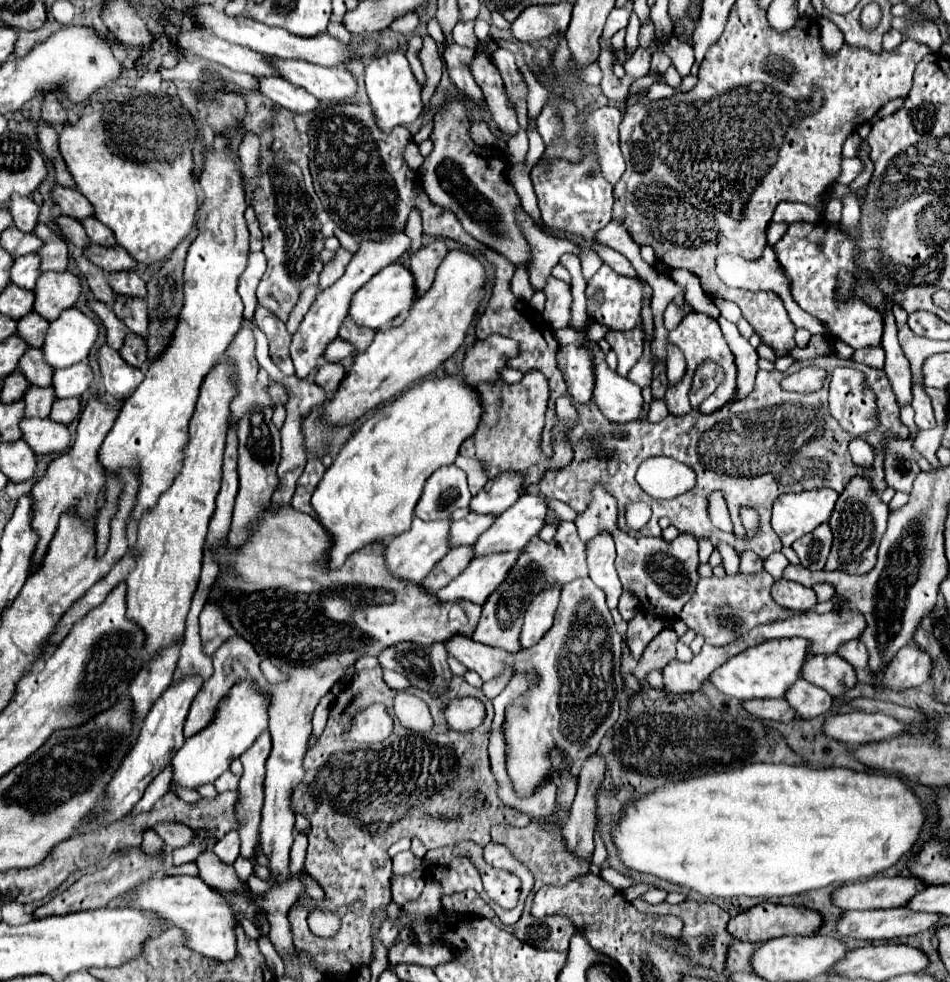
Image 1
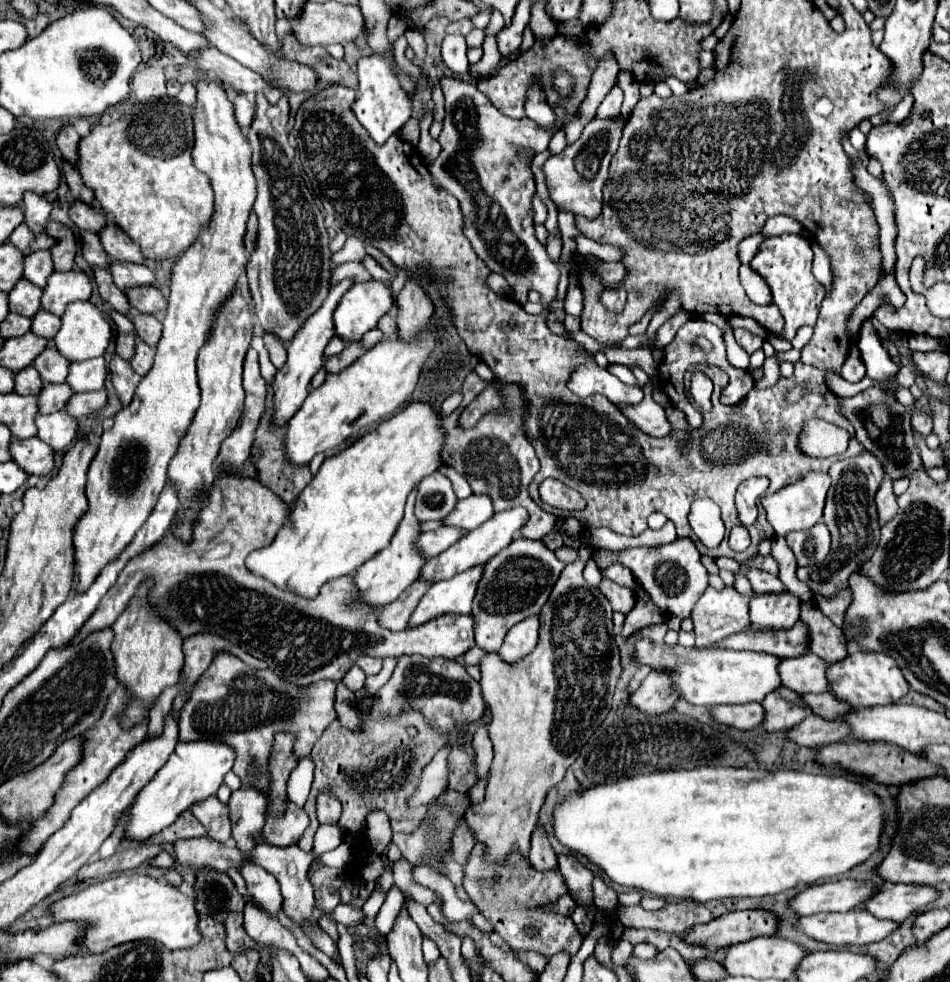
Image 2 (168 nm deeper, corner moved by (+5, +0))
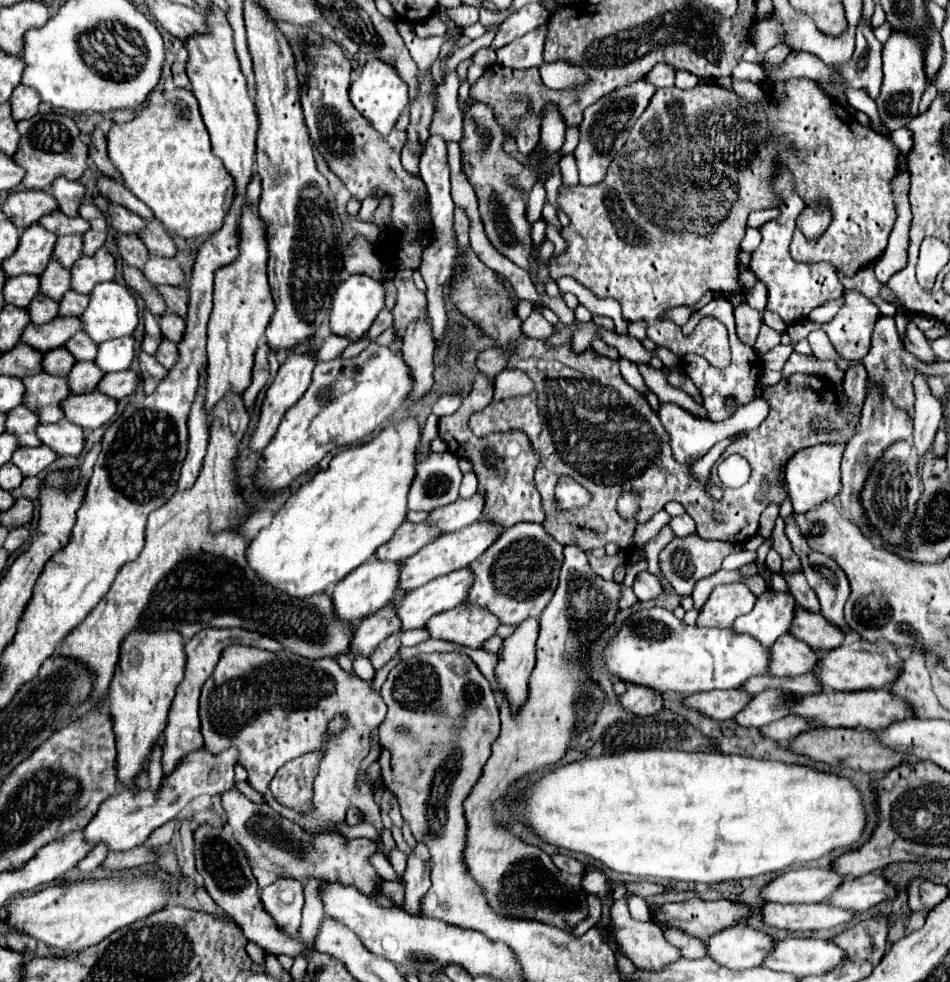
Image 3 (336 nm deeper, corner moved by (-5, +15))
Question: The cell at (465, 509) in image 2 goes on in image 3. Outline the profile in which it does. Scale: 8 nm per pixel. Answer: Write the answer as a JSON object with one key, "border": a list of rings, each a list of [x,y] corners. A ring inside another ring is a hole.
{"border":[[[474,494],[472,498],[464,500],[458,498],[456,504],[448,504],[444,508],[436,508],[428,514],[426,524],[438,528],[440,532],[456,532],[476,520],[480,520],[484,508],[484,500],[480,494]]]}

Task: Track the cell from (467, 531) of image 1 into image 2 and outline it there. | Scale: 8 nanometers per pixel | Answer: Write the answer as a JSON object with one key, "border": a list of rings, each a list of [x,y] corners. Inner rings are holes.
{"border":[[[440,527],[436,531],[430,531],[430,533],[422,533],[420,539],[418,539],[418,547],[422,551],[422,555],[426,555],[428,559],[430,557],[436,557],[440,555],[442,551],[446,551],[448,547],[452,547],[452,543],[456,543],[460,537],[464,537],[468,531],[460,529],[460,527]]]}

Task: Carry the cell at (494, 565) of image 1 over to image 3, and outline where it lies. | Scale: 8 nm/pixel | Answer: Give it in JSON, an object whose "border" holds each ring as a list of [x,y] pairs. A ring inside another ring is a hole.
{"border":[[[462,568],[462,570],[456,570],[456,572],[450,572],[446,576],[440,576],[436,580],[430,580],[428,584],[400,596],[396,600],[396,616],[400,618],[402,622],[402,632],[406,630],[416,630],[416,628],[422,628],[426,626],[428,618],[434,616],[434,614],[440,614],[444,610],[450,610],[450,608],[456,608],[458,604],[464,604],[464,596],[468,596],[468,586],[472,586],[472,572],[468,568]]]}

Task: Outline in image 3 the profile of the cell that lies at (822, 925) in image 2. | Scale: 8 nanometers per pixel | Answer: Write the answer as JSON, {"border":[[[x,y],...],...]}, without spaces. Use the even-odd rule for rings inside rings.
{"border":[[[776,904],[762,906],[762,922],[782,930],[824,930],[852,920],[852,912],[832,908],[830,904]]]}

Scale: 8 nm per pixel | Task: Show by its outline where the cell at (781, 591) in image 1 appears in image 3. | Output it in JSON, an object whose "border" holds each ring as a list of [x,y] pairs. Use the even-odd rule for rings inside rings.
{"border":[[[768,590],[756,600],[752,612],[734,620],[730,630],[736,634],[750,634],[764,648],[768,648],[776,642],[776,638],[788,634],[788,624],[792,624],[794,608],[796,600],[792,594]]]}

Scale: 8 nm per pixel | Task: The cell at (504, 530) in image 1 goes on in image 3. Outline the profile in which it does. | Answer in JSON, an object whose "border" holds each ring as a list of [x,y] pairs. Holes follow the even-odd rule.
{"border":[[[476,522],[476,524],[470,524],[468,528],[462,528],[460,532],[438,536],[436,540],[432,540],[424,548],[420,548],[414,556],[410,556],[410,558],[406,558],[402,562],[398,590],[410,592],[410,590],[414,590],[414,588],[430,582],[432,578],[438,578],[438,576],[444,576],[448,572],[466,568],[472,560],[476,560],[496,540],[496,536],[500,536],[498,526],[488,524],[488,522]]]}

